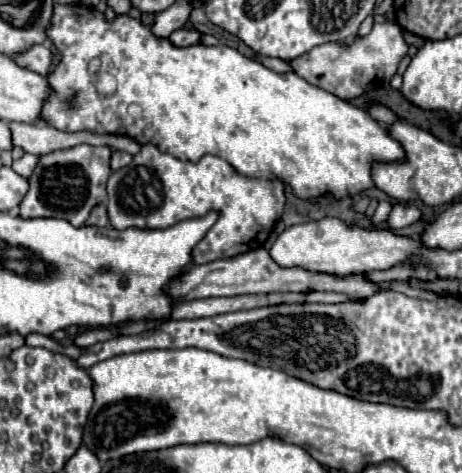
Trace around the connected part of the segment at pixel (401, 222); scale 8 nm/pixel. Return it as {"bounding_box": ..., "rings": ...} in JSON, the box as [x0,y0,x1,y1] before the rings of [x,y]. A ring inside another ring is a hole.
{"bounding_box":[388,202,422,228],"rings":[[[396,202],[390,216],[388,216],[388,226],[390,228],[406,228],[410,224],[414,224],[416,220],[420,220],[422,212],[416,204],[408,204],[408,202]]]}

